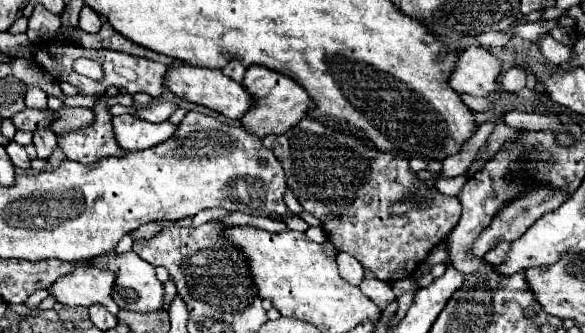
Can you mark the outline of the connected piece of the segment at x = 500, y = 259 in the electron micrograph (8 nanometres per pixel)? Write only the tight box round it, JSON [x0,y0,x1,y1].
[483,243,511,265]

